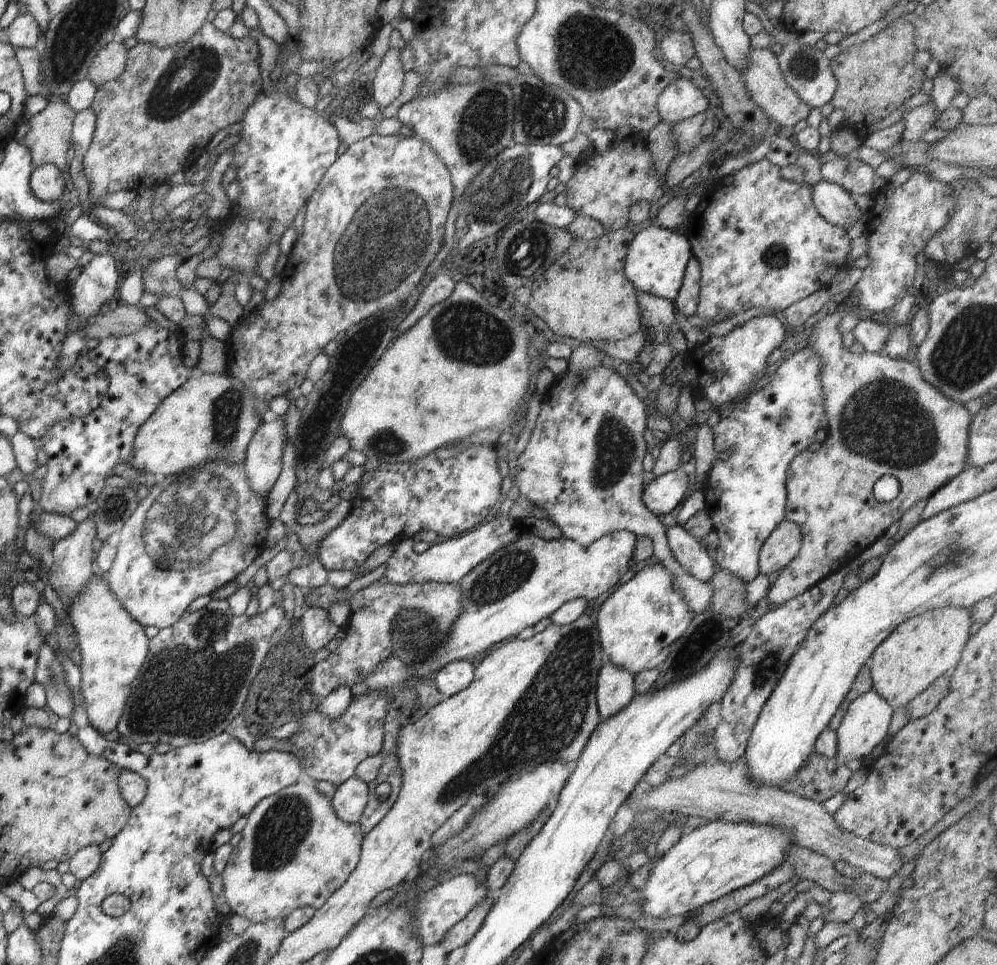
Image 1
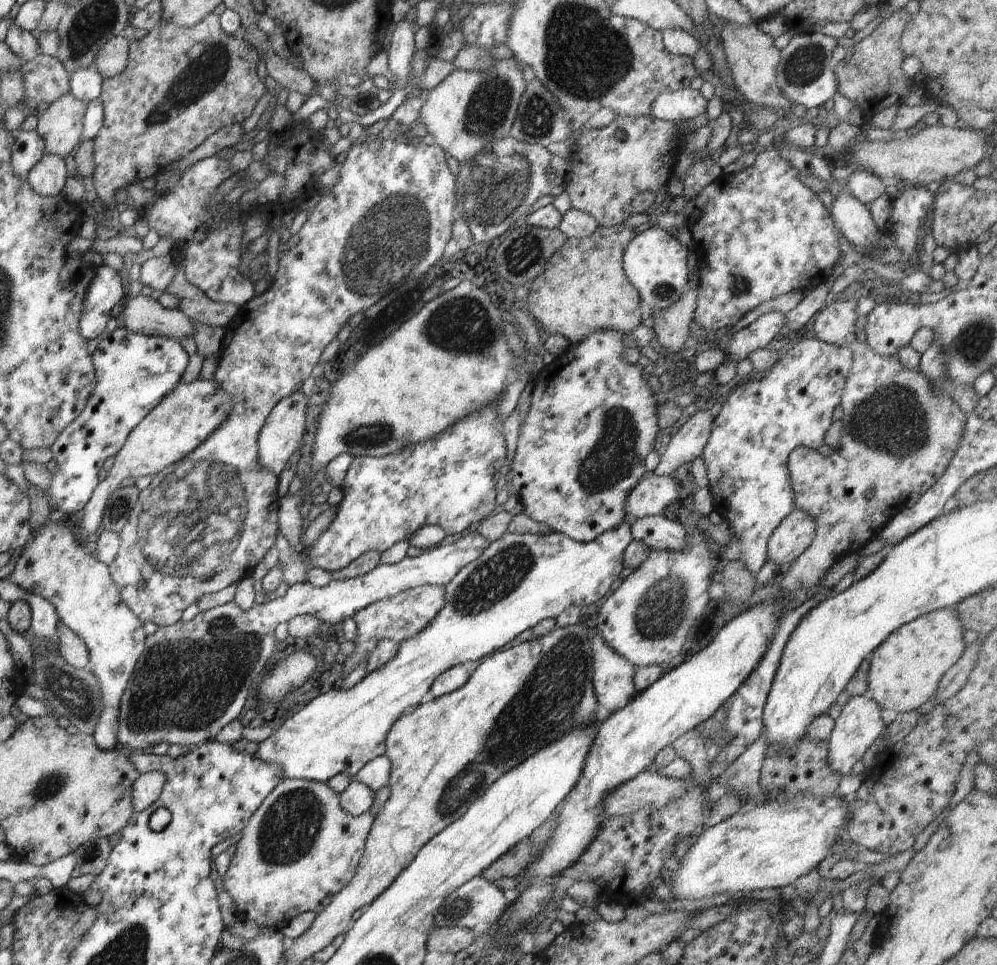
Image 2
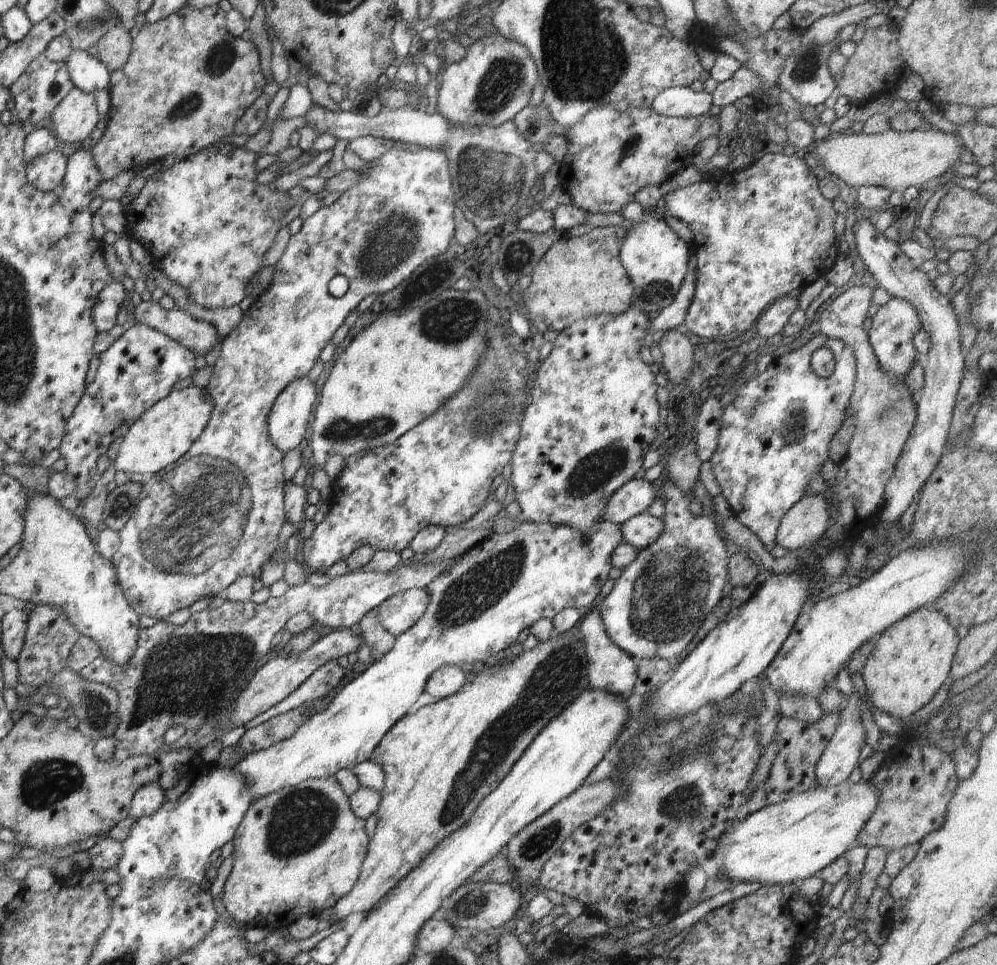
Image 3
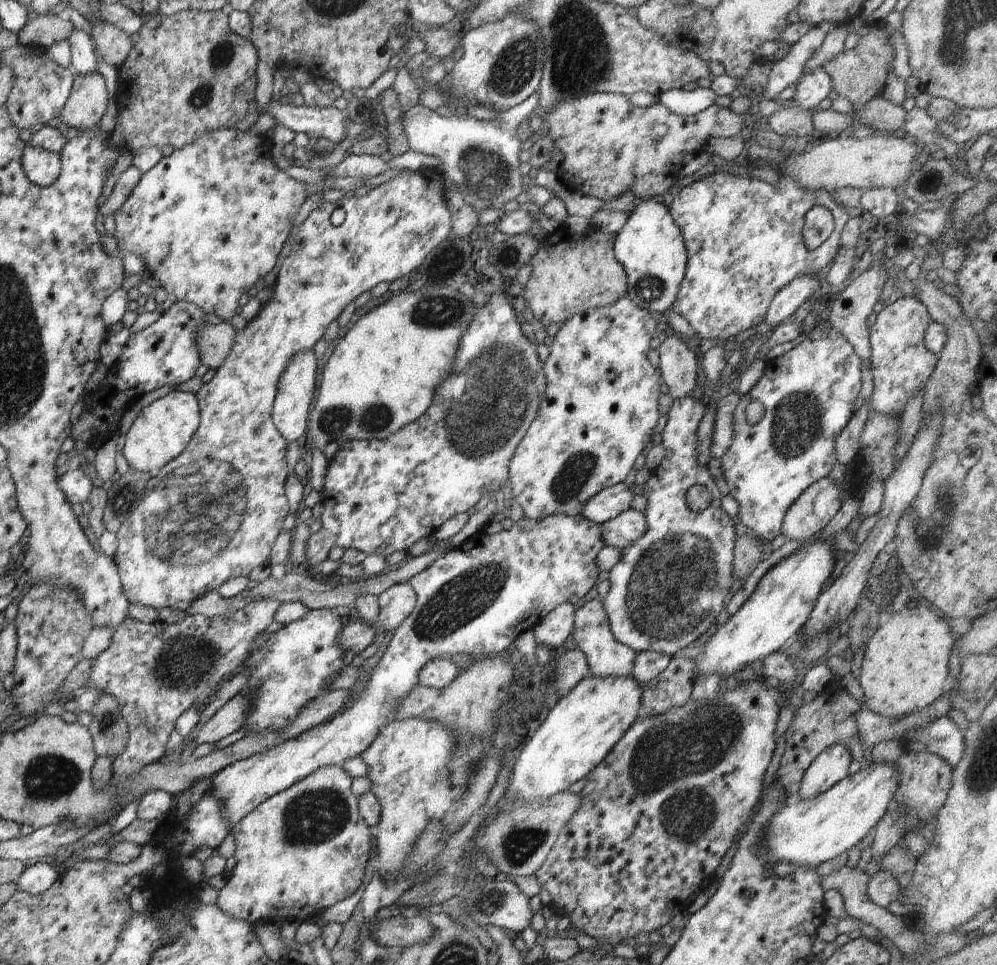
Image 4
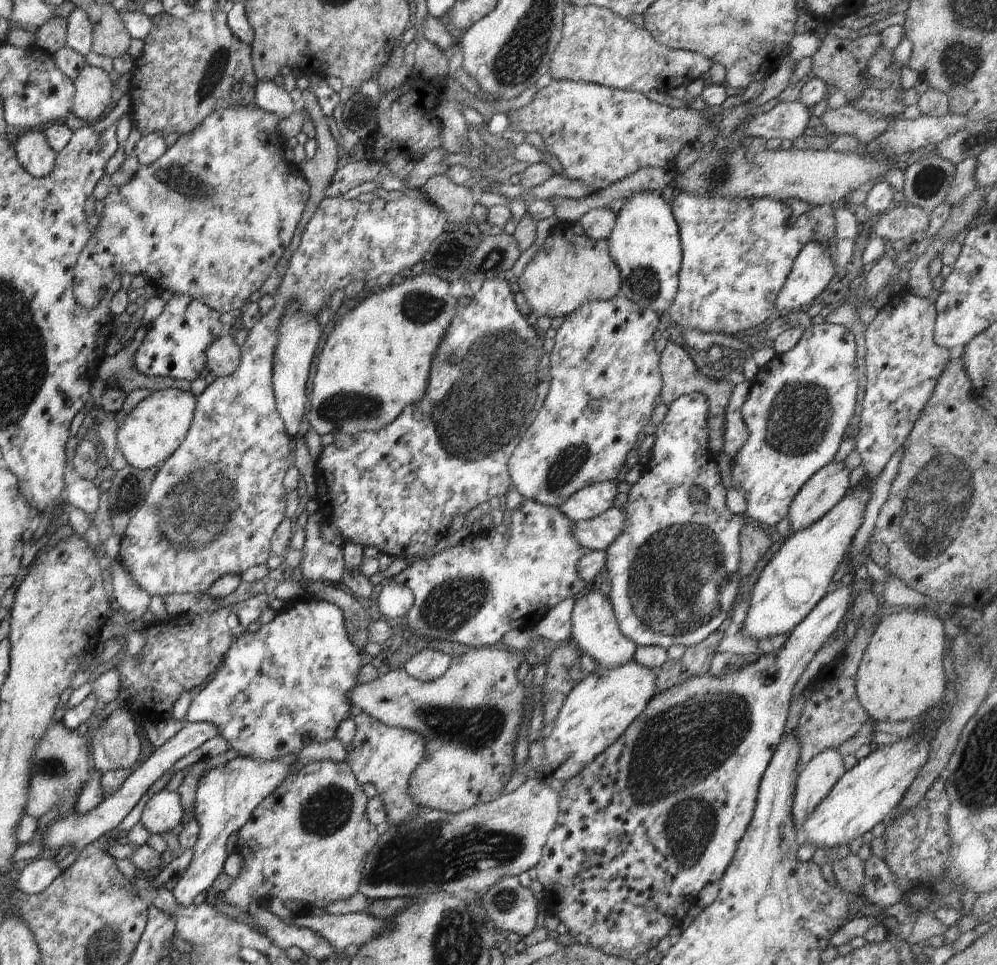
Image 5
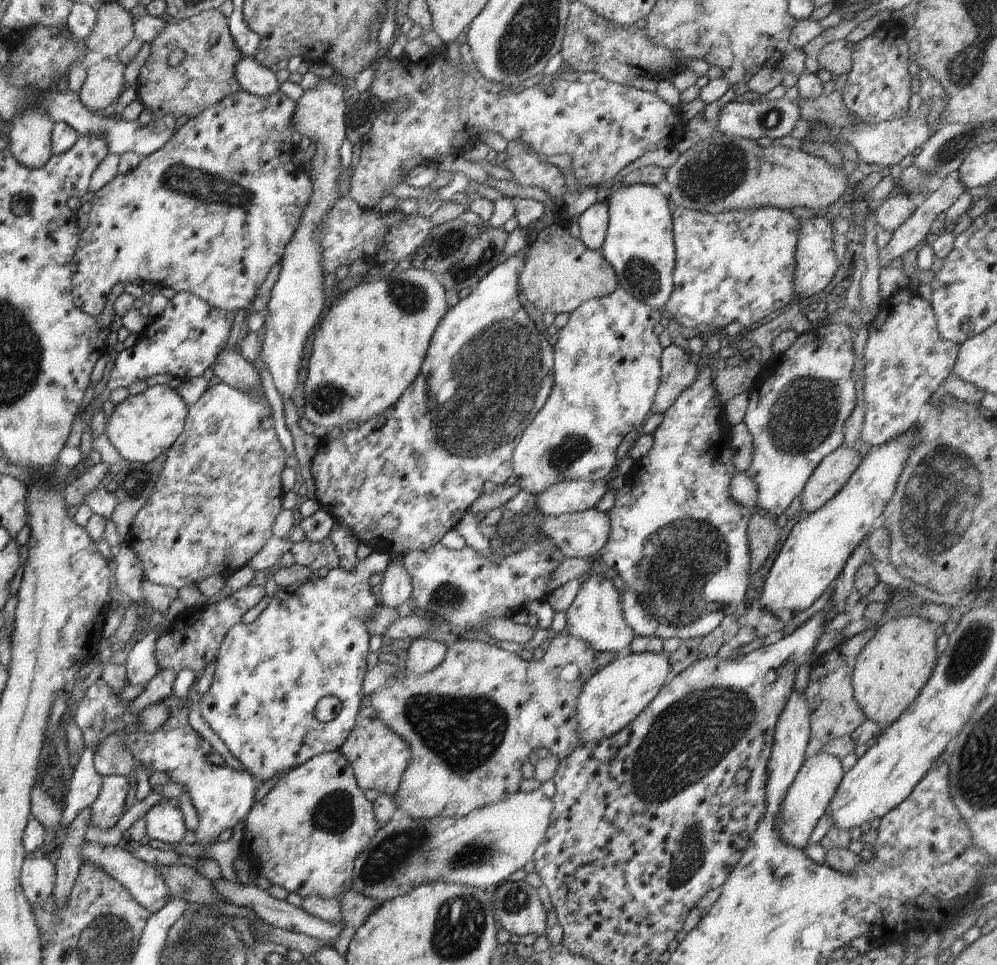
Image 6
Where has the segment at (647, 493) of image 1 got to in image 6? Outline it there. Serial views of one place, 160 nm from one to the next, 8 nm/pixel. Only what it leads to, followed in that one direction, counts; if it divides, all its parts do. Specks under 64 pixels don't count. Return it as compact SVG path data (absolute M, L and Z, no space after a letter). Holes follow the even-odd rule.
M608 480L558 482L536 494L536 505L544 516L562 516L594 509L611 490Z

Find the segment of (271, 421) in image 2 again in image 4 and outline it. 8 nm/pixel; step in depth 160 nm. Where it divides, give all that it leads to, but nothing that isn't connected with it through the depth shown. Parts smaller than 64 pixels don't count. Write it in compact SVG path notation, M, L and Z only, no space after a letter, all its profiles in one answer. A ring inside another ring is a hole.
M313 349L297 352L280 375L278 390L272 405L272 420L288 443L294 441L303 443L307 439L310 403L316 390L316 370L318 370L316 360Z

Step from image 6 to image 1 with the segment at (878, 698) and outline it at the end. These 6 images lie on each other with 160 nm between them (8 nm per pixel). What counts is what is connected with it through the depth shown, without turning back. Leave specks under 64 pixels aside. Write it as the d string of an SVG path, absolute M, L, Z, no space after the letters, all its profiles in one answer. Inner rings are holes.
M946 607L932 609L904 621L876 648L870 658L873 689L892 708L906 706L938 677L951 674L958 666L970 636L973 622L968 609Z

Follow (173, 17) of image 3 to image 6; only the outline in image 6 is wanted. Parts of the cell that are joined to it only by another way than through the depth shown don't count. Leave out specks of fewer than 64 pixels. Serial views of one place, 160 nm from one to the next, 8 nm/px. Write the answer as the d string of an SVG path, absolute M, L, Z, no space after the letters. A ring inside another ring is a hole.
M218 9L184 19L176 24L166 24L166 28L150 42L150 57L146 60L135 86L139 102L150 110L153 118L172 114L174 120L182 116L196 118L206 108L224 100L226 96L240 90L234 74L234 66L243 53L236 47L230 35L227 17ZM175 50L183 50L184 60L176 67L168 64L168 57Z

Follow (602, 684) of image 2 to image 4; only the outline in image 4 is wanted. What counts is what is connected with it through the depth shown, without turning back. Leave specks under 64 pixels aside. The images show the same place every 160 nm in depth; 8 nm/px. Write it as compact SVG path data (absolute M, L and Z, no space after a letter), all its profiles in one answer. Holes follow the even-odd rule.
M592 599L575 610L573 635L576 644L578 644L577 648L586 657L590 674L602 678L627 677L631 674L637 652L616 640L616 637L612 634L604 605L600 601Z

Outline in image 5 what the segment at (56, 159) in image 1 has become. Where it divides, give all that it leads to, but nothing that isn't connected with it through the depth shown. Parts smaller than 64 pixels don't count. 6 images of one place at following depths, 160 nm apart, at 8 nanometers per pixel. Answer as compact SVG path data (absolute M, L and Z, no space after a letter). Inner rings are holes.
M86 65L75 81L72 113L86 122L94 122L112 102L112 81L102 67Z

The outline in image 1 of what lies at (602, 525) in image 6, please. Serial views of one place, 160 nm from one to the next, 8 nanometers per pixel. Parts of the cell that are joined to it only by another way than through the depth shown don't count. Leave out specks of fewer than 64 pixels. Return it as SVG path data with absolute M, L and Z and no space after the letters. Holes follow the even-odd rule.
M681 525L665 528L666 538L680 566L687 568L692 576L704 582L710 582L714 574L714 561L691 534Z

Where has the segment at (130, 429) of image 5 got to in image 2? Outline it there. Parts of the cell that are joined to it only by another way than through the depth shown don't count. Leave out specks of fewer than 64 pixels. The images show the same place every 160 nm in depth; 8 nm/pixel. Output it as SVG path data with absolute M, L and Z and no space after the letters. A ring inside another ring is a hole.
M195 380L180 383L156 408L153 408L138 426L134 427L125 445L114 455L114 464L105 479L95 486L84 509L84 518L78 526L79 540L90 546L96 529L102 525L102 510L108 497L119 487L124 478L154 476L163 468L181 461L229 415L232 397L216 381Z

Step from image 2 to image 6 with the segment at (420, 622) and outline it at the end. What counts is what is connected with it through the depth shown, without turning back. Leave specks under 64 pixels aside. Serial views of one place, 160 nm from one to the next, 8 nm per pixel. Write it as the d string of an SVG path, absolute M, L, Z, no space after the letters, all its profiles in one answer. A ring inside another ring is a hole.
M391 556L391 564L384 572L380 583L380 603L388 608L398 609L412 595L412 580L402 564L404 556Z

